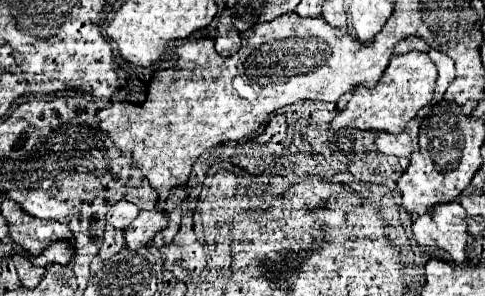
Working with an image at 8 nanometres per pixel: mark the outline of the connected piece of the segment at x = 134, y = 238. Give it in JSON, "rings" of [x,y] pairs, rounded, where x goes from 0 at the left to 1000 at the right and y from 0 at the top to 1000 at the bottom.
{"rings":[[[293,709],[280,743],[256,784],[264,845],[285,845],[293,831],[309,831],[318,797],[346,757],[346,730],[326,709]]]}

